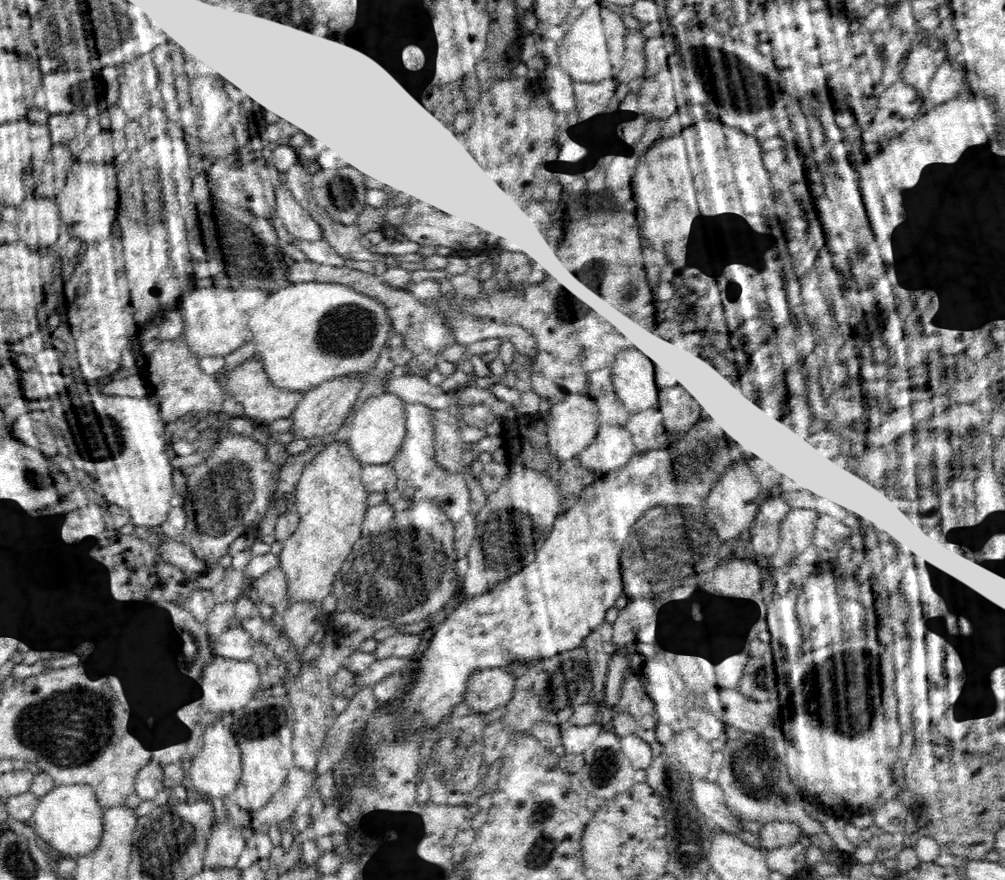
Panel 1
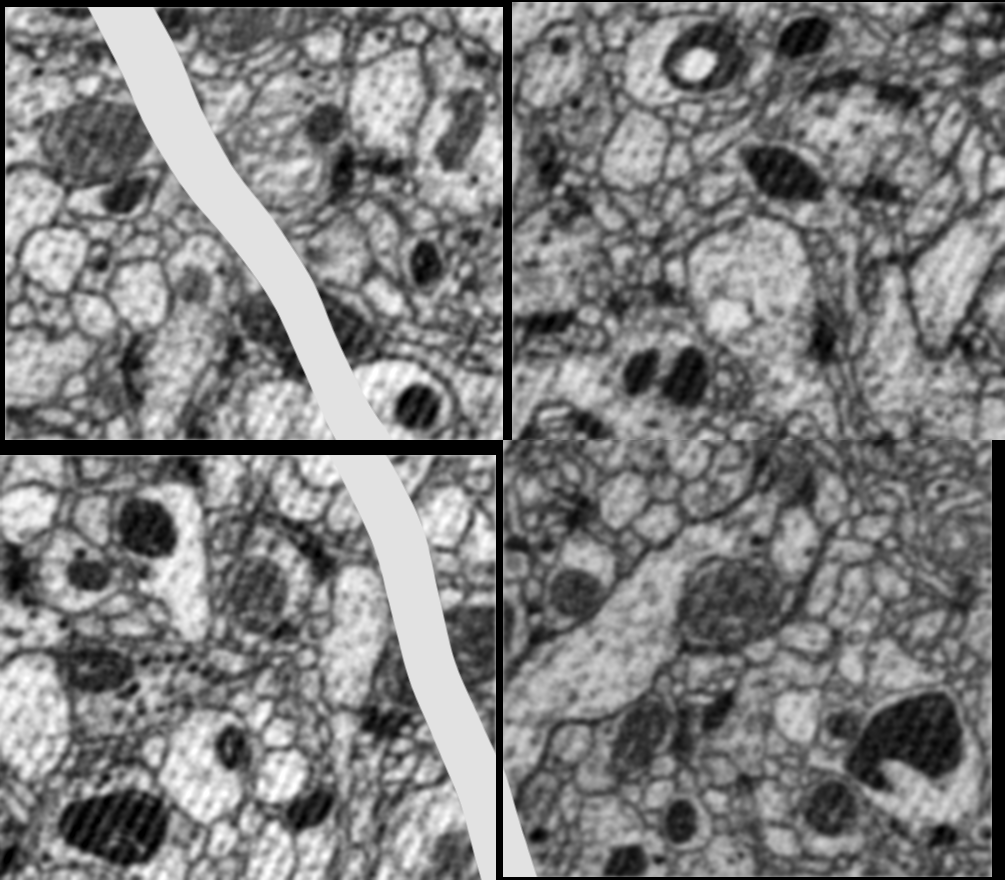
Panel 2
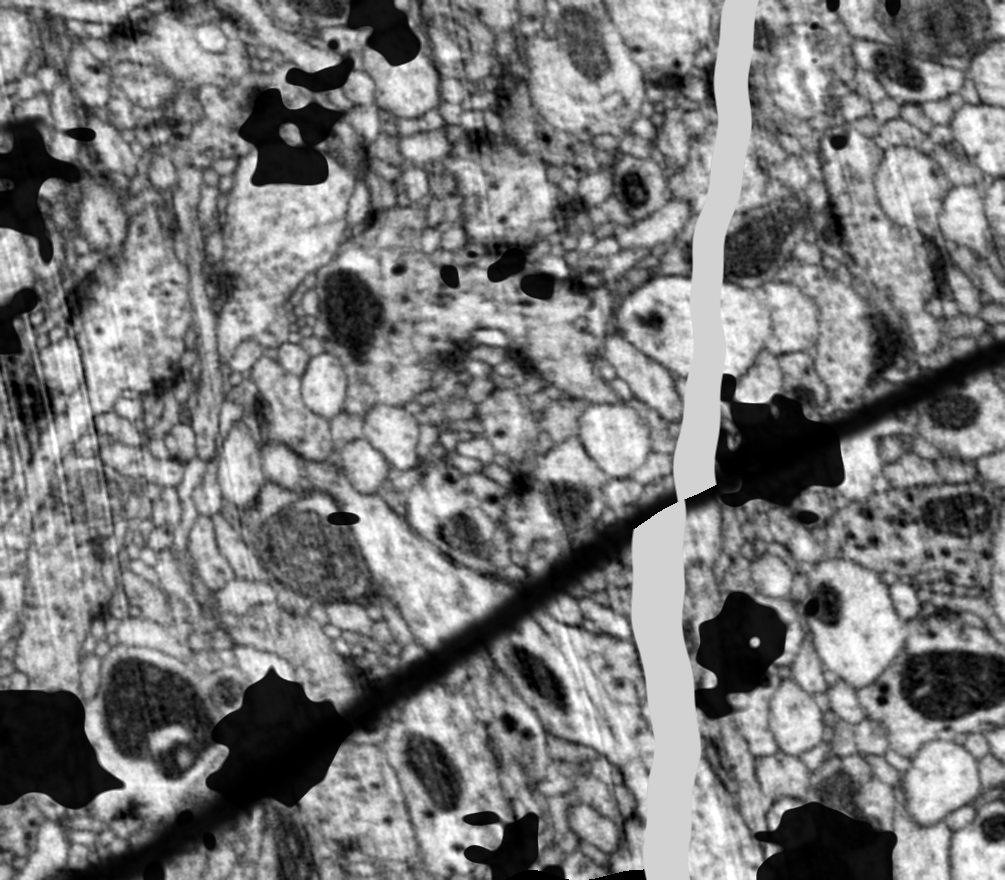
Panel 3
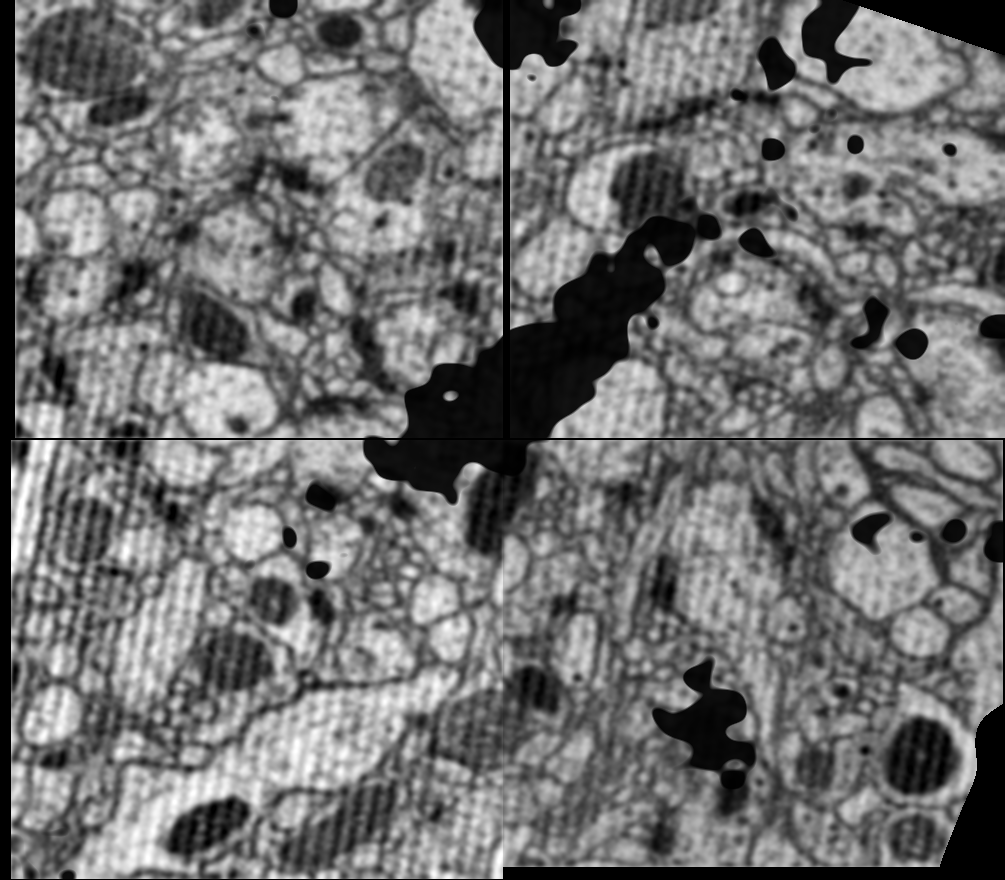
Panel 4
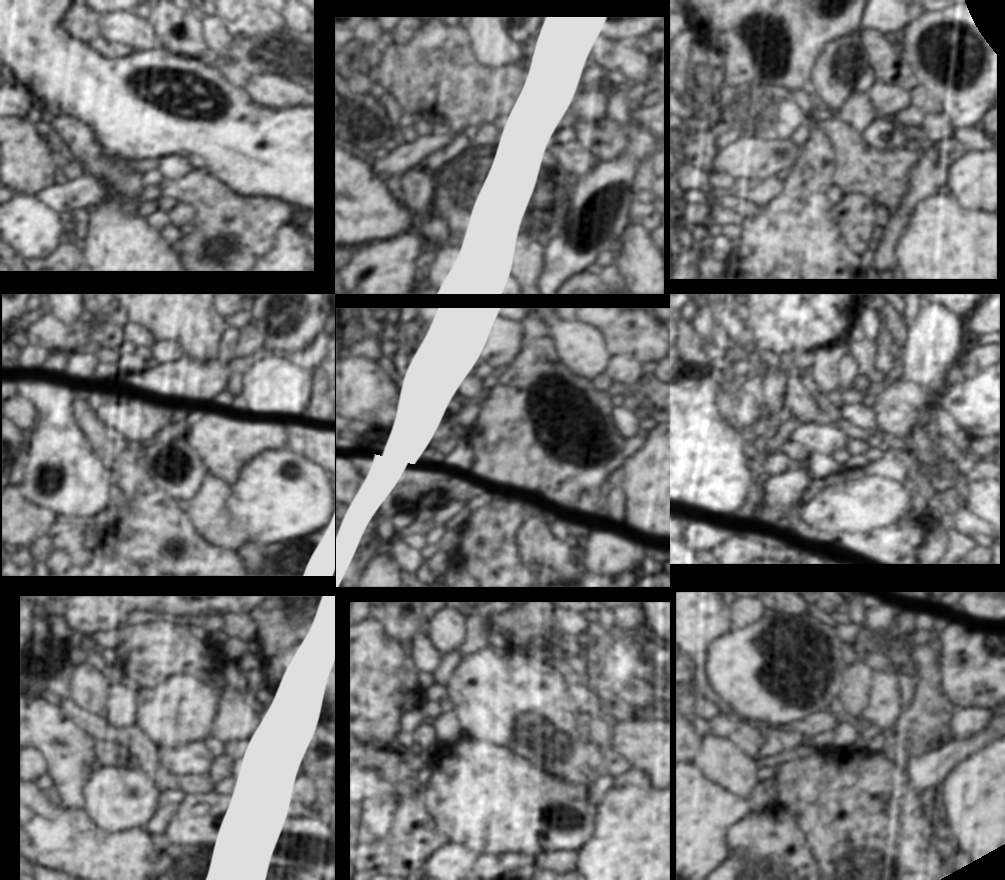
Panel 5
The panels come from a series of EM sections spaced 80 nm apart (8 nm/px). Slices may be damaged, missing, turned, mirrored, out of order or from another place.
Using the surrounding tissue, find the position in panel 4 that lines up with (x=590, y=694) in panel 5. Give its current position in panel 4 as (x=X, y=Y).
(x=452, y=207)

